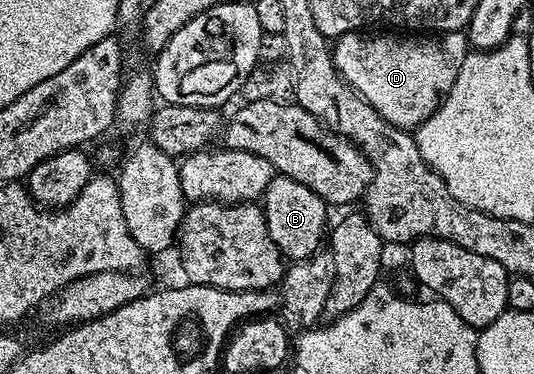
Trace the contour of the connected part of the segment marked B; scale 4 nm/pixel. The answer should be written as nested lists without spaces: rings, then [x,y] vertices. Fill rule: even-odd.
[[[273,176],[272,182],[264,192],[262,208],[266,227],[270,231],[270,239],[274,239],[281,254],[289,262],[312,257],[321,248],[320,240],[323,237],[325,240],[326,230],[330,225],[330,220],[328,221],[330,209],[323,199],[314,195],[314,191],[310,191],[310,187],[302,187],[302,183],[289,177]]]

